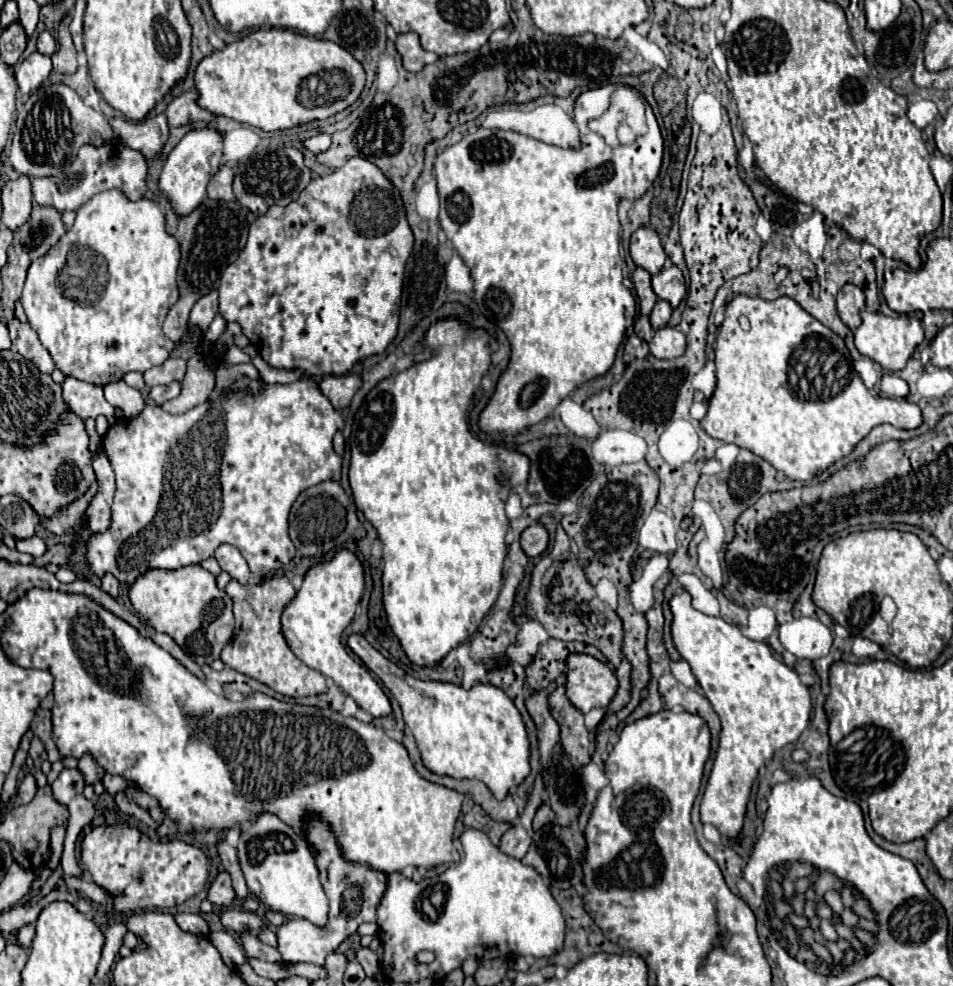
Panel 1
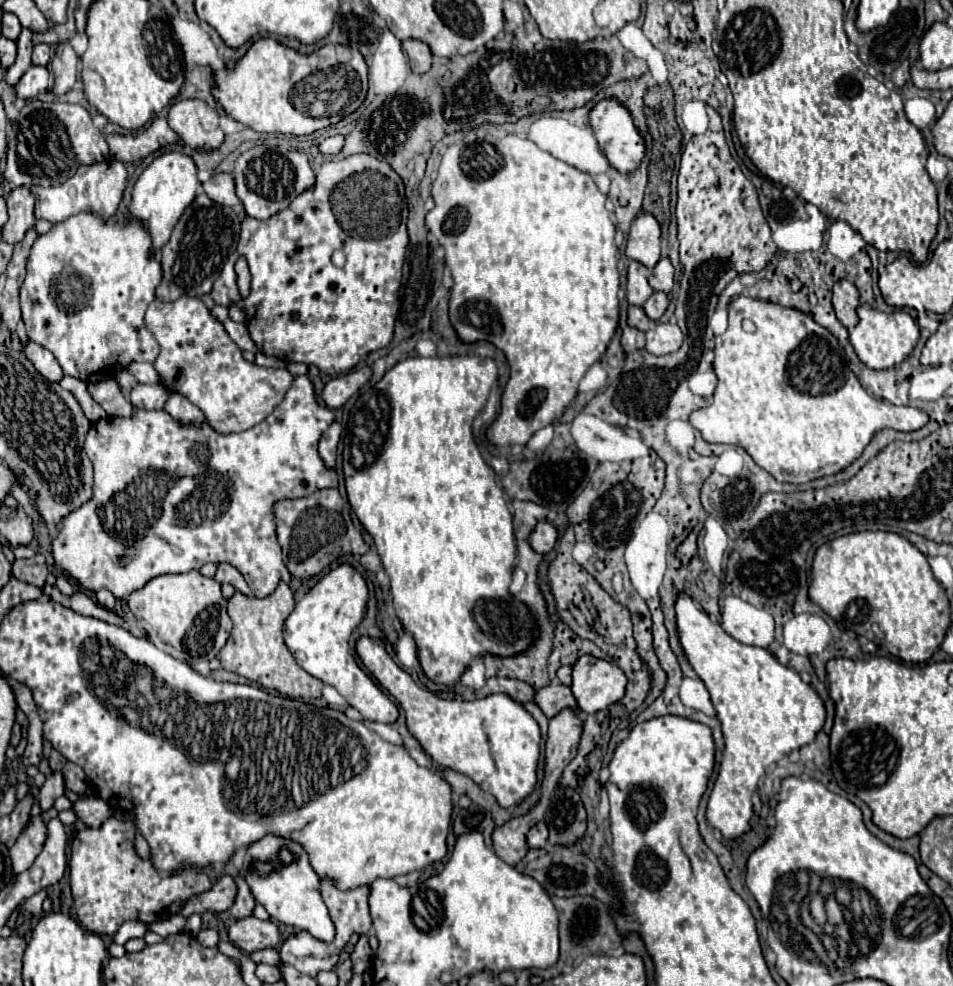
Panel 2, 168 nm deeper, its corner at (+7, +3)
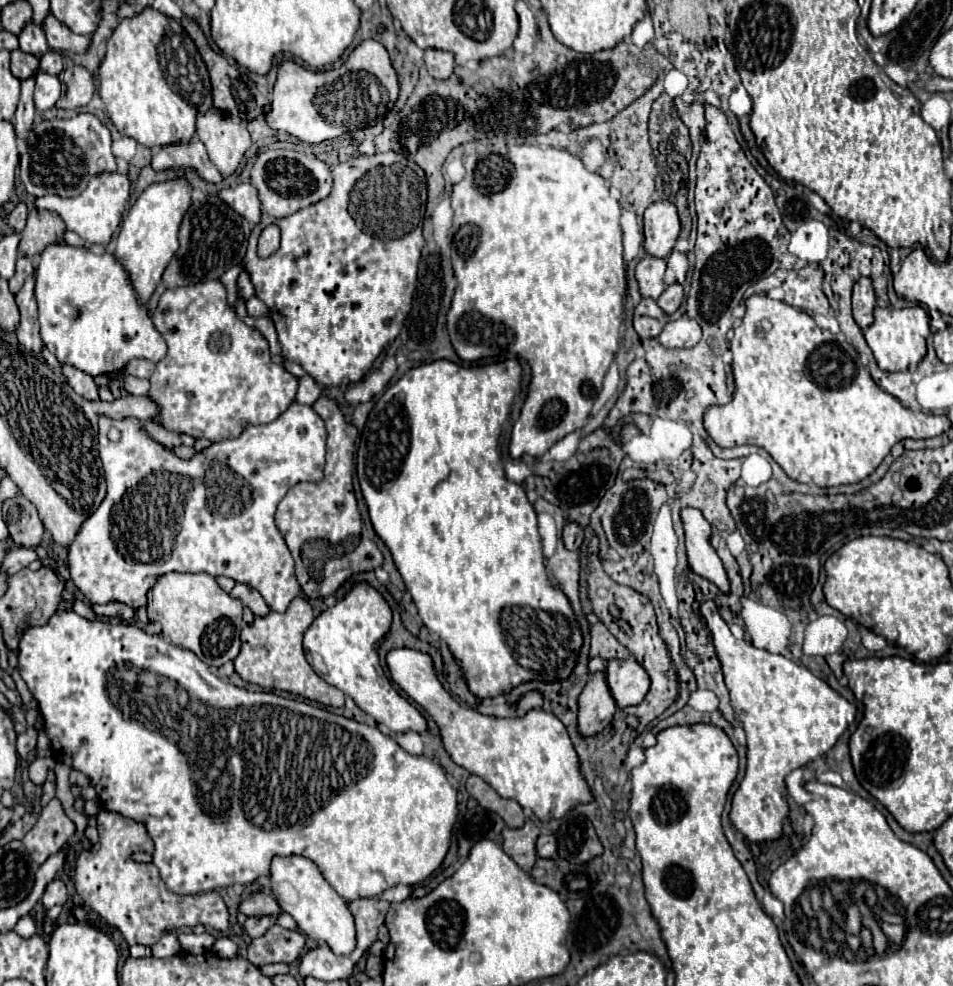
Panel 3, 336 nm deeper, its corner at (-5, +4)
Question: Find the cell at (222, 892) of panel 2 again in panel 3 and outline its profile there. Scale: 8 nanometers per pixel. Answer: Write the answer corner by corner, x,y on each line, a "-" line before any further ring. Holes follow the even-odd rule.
251,892
247,898
241,900
239,912
243,912
245,916
263,916
263,914
273,916
275,912
279,912
279,906
277,906
277,900
269,894

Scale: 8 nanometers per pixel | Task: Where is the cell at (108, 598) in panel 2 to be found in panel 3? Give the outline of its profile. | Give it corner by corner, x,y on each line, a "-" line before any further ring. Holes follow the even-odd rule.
109,602
109,604
103,604
103,606
93,606
93,610
97,614
105,614
105,616
119,616
123,620
131,620
135,616
135,610
127,604
121,604
121,602

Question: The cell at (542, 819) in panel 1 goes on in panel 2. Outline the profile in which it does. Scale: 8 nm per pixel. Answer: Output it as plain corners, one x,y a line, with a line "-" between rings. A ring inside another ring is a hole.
537,823
527,833
527,845
529,845
529,849
533,849
533,847
545,847
547,845
547,827
545,827
545,823

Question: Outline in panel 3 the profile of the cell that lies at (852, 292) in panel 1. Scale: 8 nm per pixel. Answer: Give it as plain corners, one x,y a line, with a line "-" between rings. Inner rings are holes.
859,278
853,286
853,318
861,328
867,328
873,322
875,292
869,278

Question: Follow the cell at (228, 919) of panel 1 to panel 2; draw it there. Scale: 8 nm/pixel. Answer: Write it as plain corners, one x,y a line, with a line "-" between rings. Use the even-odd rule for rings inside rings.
245,917
231,925
229,939
245,953
255,953
265,947
279,945
279,929
273,921
261,921
257,917

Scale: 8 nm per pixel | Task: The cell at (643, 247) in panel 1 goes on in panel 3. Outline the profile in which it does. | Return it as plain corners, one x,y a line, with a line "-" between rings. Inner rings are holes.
655,202
643,214
645,252
655,258
667,258
679,236
679,216
671,202

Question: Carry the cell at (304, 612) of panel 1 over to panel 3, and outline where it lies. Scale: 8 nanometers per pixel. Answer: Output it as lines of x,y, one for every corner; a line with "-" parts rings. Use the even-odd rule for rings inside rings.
357,582
345,594
343,600
323,610
307,628
303,638
305,656
311,668
327,684
351,696
365,714
377,720
379,726
383,726
391,734
405,732
405,730
413,730
421,734
427,730
425,718
381,674
377,642
385,636
385,632
389,630
389,624
391,624
391,608
387,606
385,598
367,582

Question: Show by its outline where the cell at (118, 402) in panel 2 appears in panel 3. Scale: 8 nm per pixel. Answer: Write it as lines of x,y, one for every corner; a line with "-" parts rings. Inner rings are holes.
147,420
145,422
145,430
149,432
149,436
151,438
155,438
159,444
165,444
165,446
181,446
181,438
175,434
175,432
171,432
171,430
167,430
161,422
157,422
157,420

